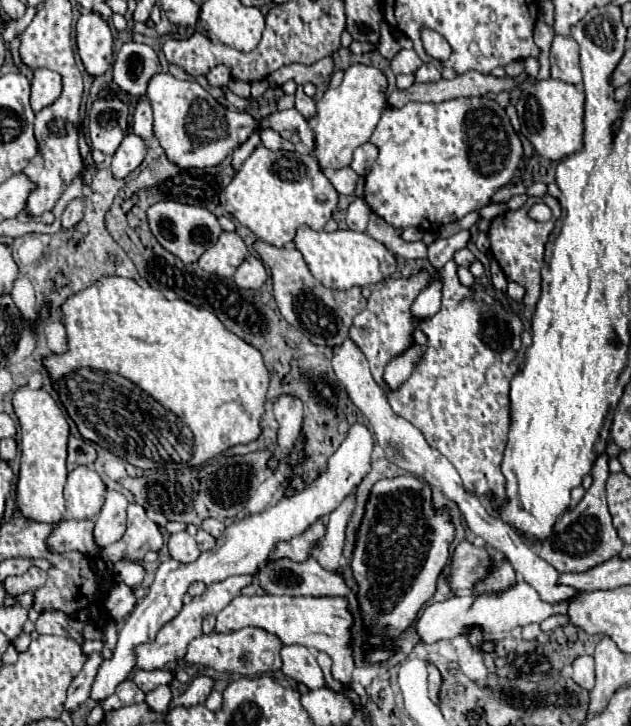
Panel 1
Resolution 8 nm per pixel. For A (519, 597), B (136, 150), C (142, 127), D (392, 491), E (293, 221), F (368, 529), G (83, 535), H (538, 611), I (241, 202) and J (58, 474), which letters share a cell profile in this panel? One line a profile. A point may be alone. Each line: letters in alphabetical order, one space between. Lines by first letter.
A H
B
C
D F
E I
G
J

